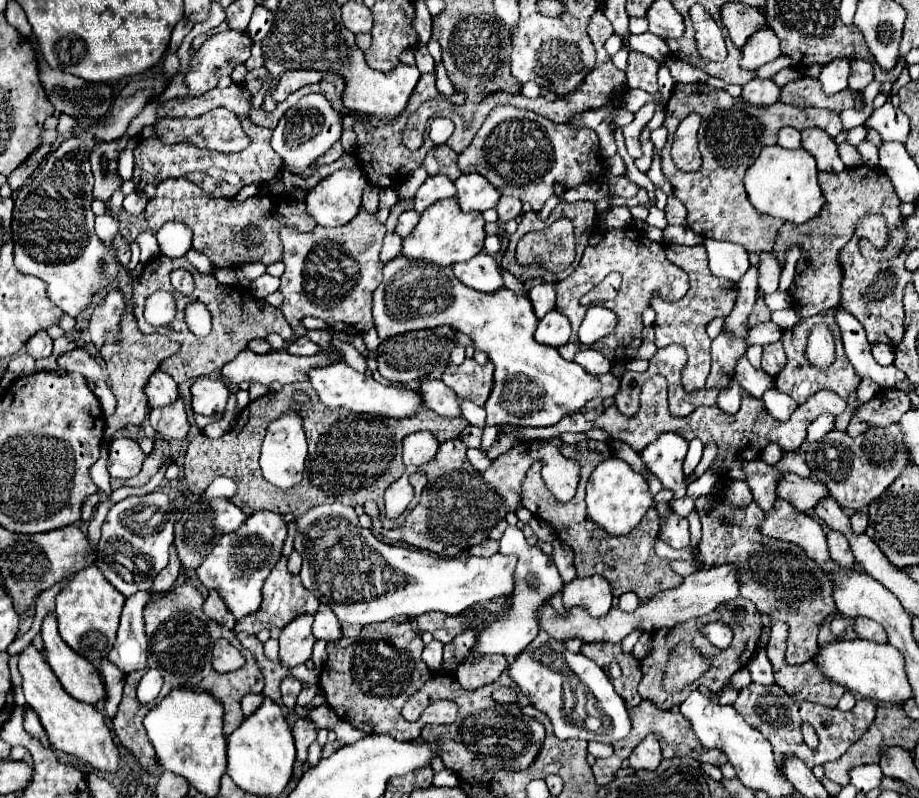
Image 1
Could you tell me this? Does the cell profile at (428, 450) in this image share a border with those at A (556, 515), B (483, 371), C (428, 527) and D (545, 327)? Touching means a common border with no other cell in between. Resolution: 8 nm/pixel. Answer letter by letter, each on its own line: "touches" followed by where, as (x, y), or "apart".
A: apart
B: apart
C: touches (433, 457)
D: apart

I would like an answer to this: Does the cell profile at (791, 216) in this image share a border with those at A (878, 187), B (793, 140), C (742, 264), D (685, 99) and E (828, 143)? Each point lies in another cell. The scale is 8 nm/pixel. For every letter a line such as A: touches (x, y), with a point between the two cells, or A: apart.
A: touches (821, 207)
B: touches (787, 148)
C: apart
D: touches (746, 192)
E: touches (812, 157)

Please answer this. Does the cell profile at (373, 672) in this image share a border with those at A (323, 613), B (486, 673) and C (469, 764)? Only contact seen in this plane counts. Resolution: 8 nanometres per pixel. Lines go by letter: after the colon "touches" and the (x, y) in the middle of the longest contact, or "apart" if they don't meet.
A: touches (334, 641)
B: apart
C: touches (411, 695)

